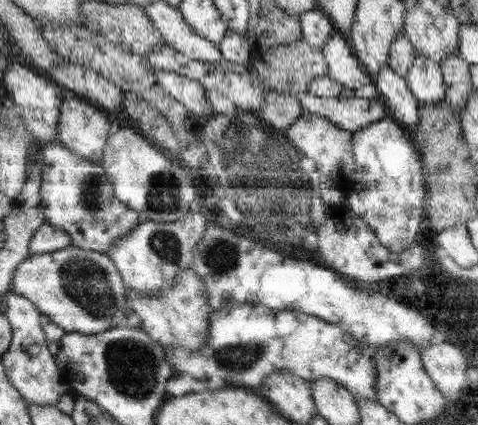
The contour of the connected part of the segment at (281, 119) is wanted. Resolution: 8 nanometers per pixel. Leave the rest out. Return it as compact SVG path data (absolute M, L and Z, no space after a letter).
M265 90L259 115L277 129L289 129L290 125L306 112L299 99L277 91Z

